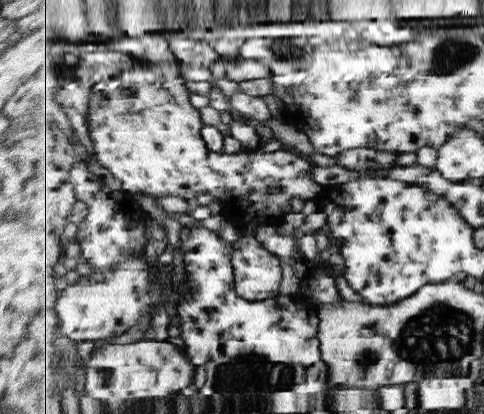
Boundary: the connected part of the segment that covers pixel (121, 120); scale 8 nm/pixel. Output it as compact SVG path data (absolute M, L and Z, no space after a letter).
M147 34L143 38L131 38L131 40L111 40L109 42L109 48L111 50L117 50L117 52L125 52L125 54L133 54L135 58L139 58L141 62L147 62L149 68L147 70L141 70L141 72L125 72L125 74L113 76L112 78L103 80L93 88L93 96L91 96L91 104L89 104L89 131L91 131L91 139L93 139L93 144L95 145L95 154L97 155L97 160L105 168L109 169L117 180L123 182L122 190L125 190L128 194L135 194L139 192L142 194L150 195L151 197L159 197L161 201L164 202L164 199L167 196L179 196L179 198L185 198L185 200L191 200L191 198L197 198L201 194L210 194L219 198L220 200L243 202L245 200L245 208L241 208L241 226L236 225L236 228L239 232L239 239L233 243L234 246L234 278L237 286L237 292L239 296L243 299L256 302L256 301L265 301L271 298L278 298L281 296L279 294L279 288L281 288L281 264L280 259L273 254L273 252L265 249L255 238L254 232L263 226L271 226L267 220L271 216L287 216L291 213L291 198L293 196L299 197L305 201L314 199L317 195L321 194L325 189L327 189L323 184L319 184L315 180L315 176L311 176L311 165L313 163L307 159L305 156L288 152L284 148L279 149L278 151L273 152L262 152L260 149L253 150L250 153L235 153L228 155L225 152L212 151L209 146L207 146L206 139L202 136L202 130L204 127L204 122L202 119L202 114L200 110L195 108L189 100L189 90L185 87L185 78L181 77L181 72L179 72L179 62L175 58L175 54L171 52L169 48L169 40L163 38L163 34Z

